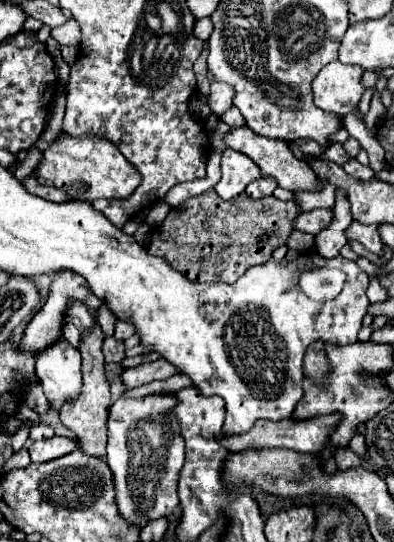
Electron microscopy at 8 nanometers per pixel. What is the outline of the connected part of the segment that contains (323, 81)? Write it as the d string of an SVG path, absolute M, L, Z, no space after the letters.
M332 61L312 81L314 105L336 115L354 111L364 93L360 83L362 73L364 71L358 69L358 65L342 65L340 61Z

